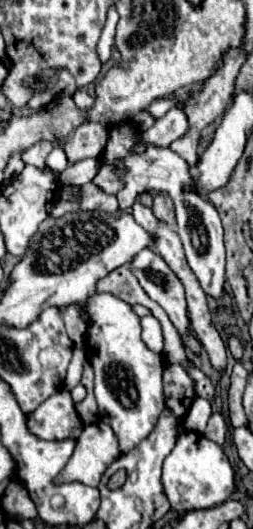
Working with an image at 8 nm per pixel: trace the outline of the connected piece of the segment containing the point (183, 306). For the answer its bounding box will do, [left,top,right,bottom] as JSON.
[129,248,203,356]

